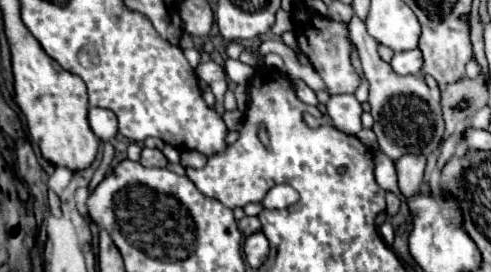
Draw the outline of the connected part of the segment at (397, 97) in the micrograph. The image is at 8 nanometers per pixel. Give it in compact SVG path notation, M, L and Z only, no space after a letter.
M356 16L350 22L350 38L358 48L360 60L362 60L362 68L364 74L370 82L370 114L374 118L374 134L378 136L378 144L380 150L394 162L398 160L398 156L406 154L406 152L414 152L414 154L430 154L432 150L436 150L436 146L440 144L442 136L444 136L444 120L442 120L442 108L440 102L436 102L430 94L430 88L426 86L426 82L418 76L400 76L392 70L392 66L388 62L384 62L378 52L376 46L378 42L366 32L366 26L362 20L358 20Z

